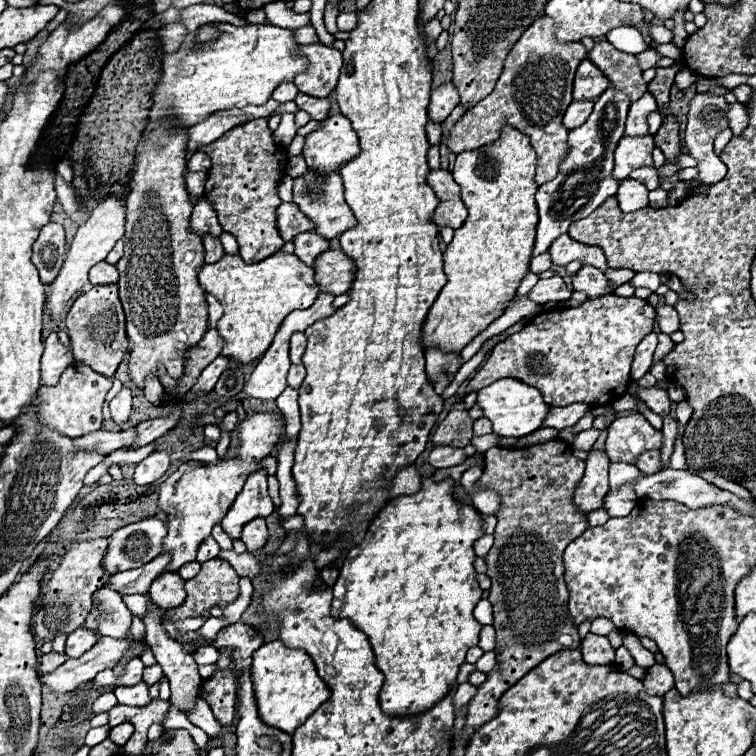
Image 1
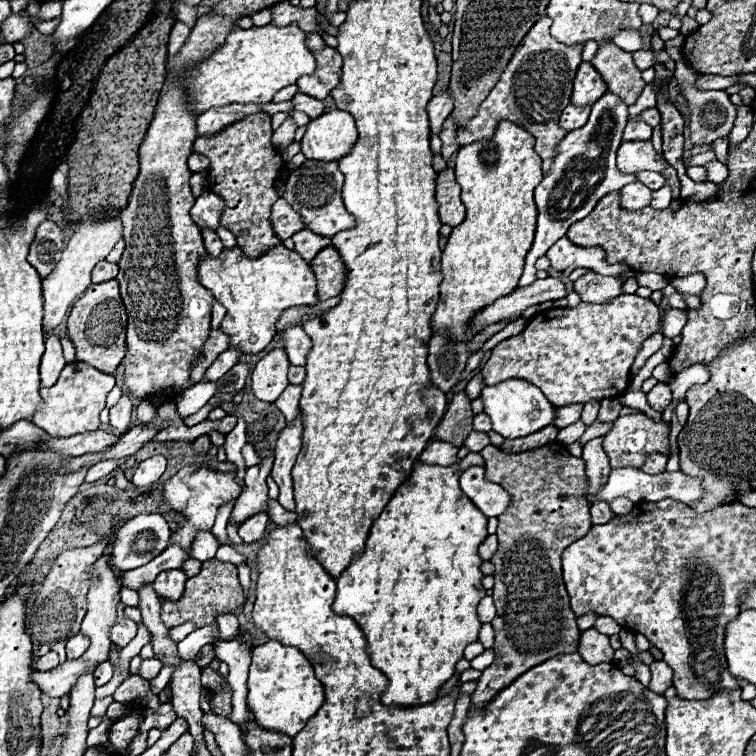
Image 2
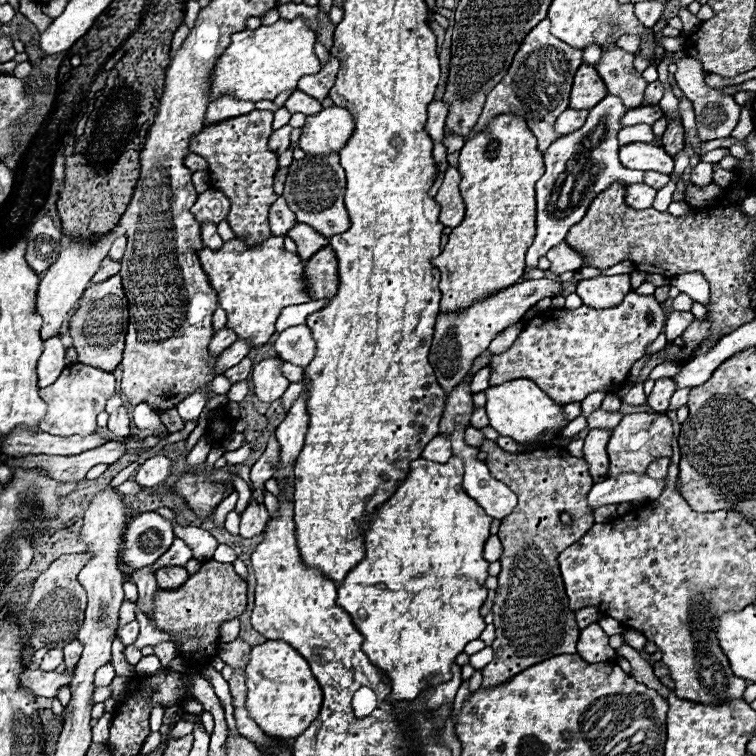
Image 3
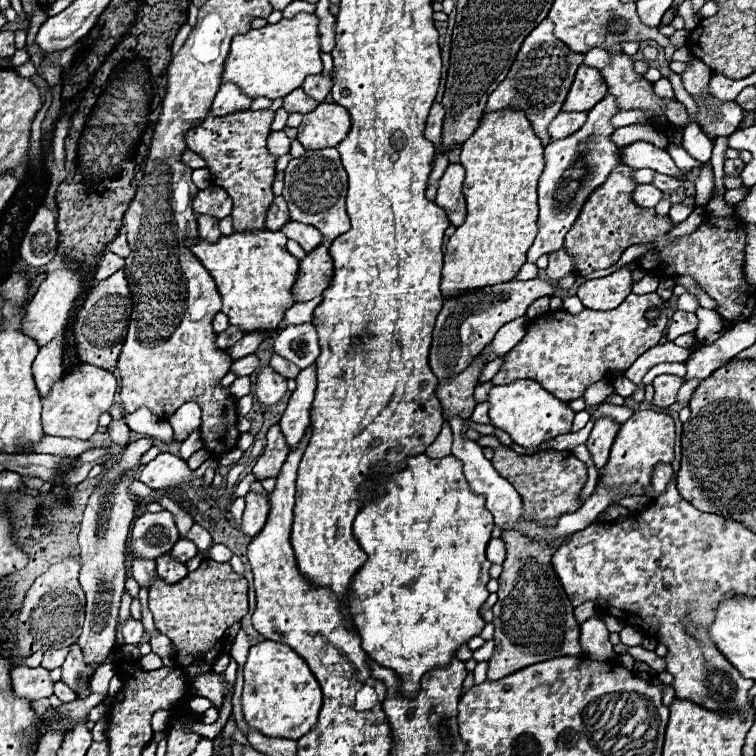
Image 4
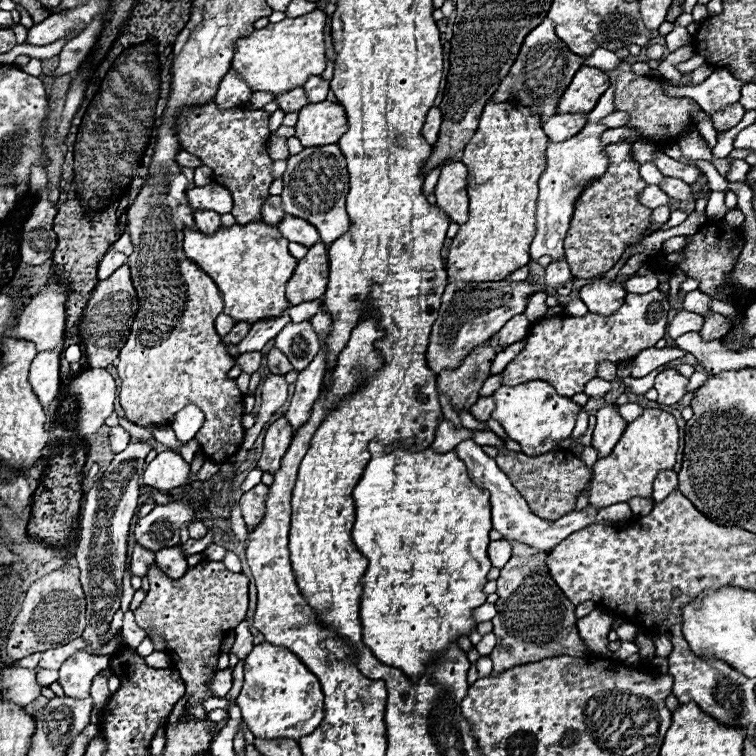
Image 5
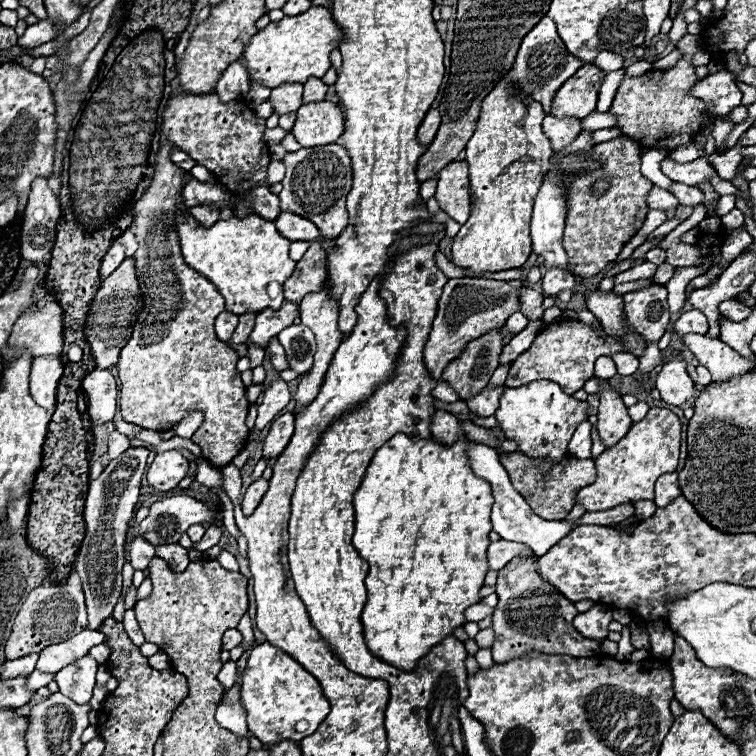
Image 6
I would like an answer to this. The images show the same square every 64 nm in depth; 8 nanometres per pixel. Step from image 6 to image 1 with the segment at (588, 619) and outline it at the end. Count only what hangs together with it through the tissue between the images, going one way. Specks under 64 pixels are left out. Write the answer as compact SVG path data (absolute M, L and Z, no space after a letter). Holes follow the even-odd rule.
M586 634L580 642L580 652L584 662L598 666L598 664L612 664L614 662L614 648L610 646L606 636L598 634Z

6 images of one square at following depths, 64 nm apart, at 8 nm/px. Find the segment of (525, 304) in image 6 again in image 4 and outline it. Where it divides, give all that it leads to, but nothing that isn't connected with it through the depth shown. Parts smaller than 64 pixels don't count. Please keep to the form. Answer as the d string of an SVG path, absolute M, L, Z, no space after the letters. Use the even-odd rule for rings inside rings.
M542 296L542 298L536 298L530 306L528 306L528 312L526 312L526 318L536 318L536 316L540 316L540 314L544 314L544 312L548 312L550 308L548 308L548 300L550 300L550 296Z

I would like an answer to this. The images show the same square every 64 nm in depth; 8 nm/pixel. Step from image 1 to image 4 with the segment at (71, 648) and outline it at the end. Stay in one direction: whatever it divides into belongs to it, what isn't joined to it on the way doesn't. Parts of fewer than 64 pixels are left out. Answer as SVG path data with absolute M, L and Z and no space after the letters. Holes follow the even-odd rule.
M72 644L70 646L70 654L66 656L66 662L62 664L62 682L66 686L70 686L74 692L78 692L80 688L80 676L84 670L88 670L88 664L84 662L84 656L82 656L82 650L78 644Z

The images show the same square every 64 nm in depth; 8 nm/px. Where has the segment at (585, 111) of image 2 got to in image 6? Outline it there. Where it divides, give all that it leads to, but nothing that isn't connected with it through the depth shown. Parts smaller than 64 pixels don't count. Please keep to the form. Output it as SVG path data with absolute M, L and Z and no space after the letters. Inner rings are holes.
M546 116L542 122L542 128L544 128L544 134L550 138L554 150L566 148L582 132L580 120L556 120L554 116Z

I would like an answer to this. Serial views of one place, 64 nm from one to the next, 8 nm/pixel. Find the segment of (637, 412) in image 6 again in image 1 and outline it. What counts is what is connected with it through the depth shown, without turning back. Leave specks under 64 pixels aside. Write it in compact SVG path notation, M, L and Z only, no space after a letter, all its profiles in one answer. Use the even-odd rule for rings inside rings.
M590 428L590 430L580 432L580 434L576 436L576 440L574 440L574 448L578 448L578 450L586 450L586 448L590 448L590 446L598 440L600 432L602 432L602 430L596 430L596 428Z

